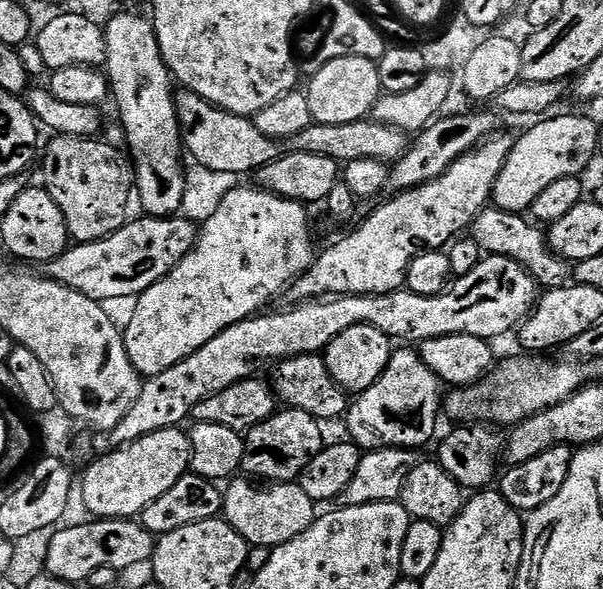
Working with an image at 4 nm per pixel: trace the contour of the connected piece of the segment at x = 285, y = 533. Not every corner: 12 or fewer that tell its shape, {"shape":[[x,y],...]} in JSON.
{"shape":[[237,476],[223,517],[250,547],[307,532],[319,514],[297,482]]}

